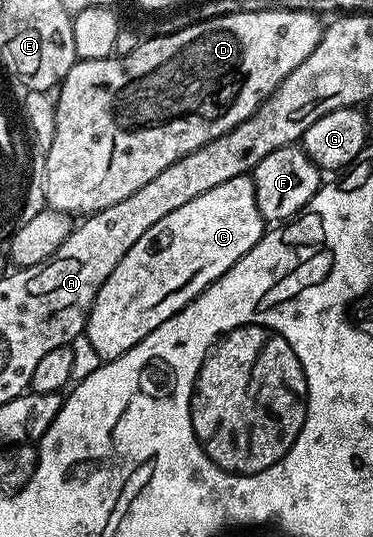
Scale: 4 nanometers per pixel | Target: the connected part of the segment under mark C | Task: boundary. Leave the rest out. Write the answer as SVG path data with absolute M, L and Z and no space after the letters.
M249 174L234 176L231 180L225 181L224 184L218 184L216 188L203 192L203 196L195 196L191 200L187 200L187 204L183 204L183 208L175 208L175 212L167 212L167 216L163 216L163 220L151 224L151 228L147 228L147 232L143 232L143 236L139 236L139 240L135 240L135 244L126 252L123 260L119 260L119 264L115 264L111 276L107 276L107 280L97 290L93 307L89 310L89 318L85 321L84 341L89 341L89 346L98 354L98 359L108 360L123 356L123 352L127 352L135 344L139 344L139 340L143 340L151 331L159 328L159 324L163 324L171 316L179 313L190 300L198 298L215 279L226 274L244 254L251 252L251 248L255 248L255 244L260 240L266 229L267 223L259 212L259 204L255 204L255 186Z

